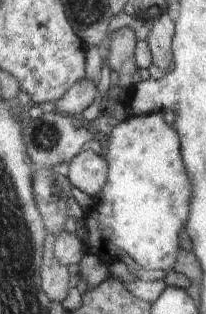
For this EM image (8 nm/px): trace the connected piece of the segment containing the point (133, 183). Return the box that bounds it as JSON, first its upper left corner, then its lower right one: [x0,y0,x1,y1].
[81,108,190,272]

